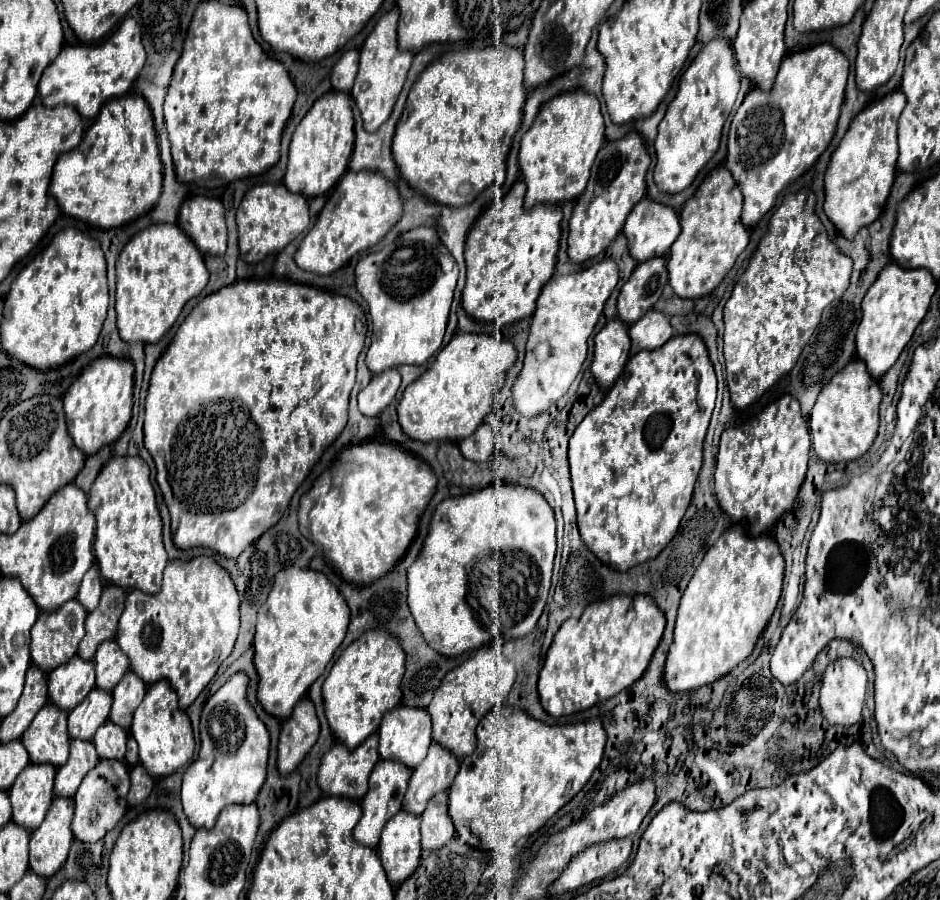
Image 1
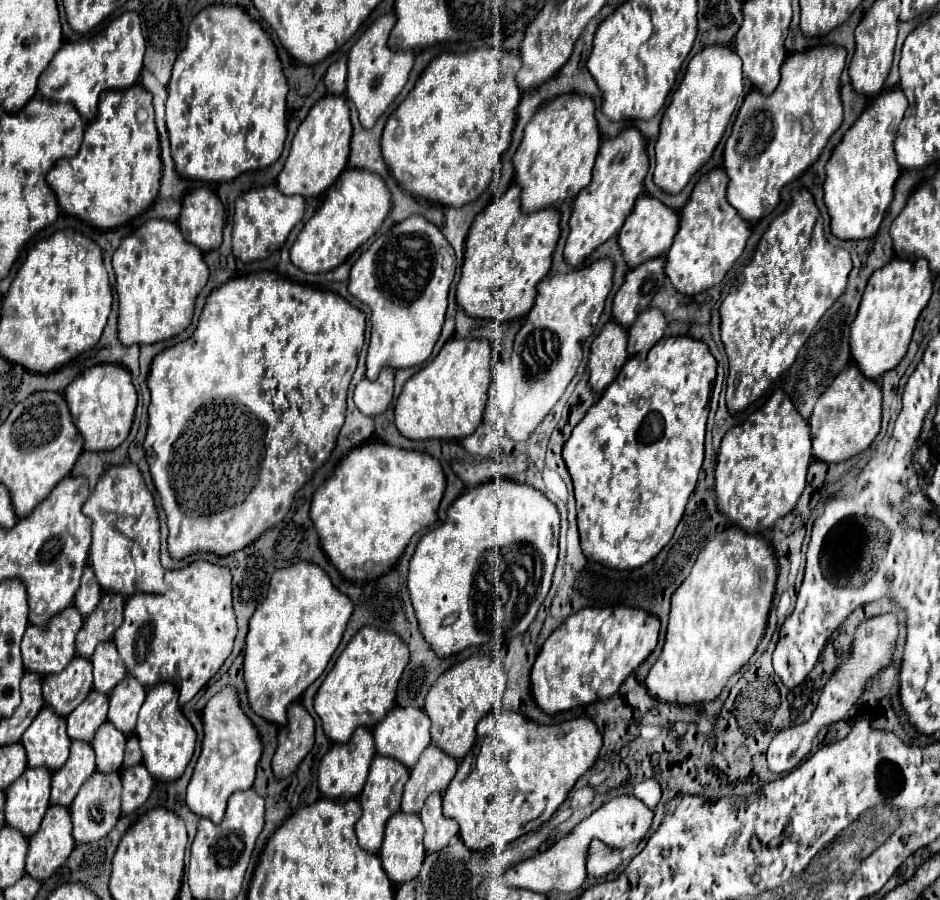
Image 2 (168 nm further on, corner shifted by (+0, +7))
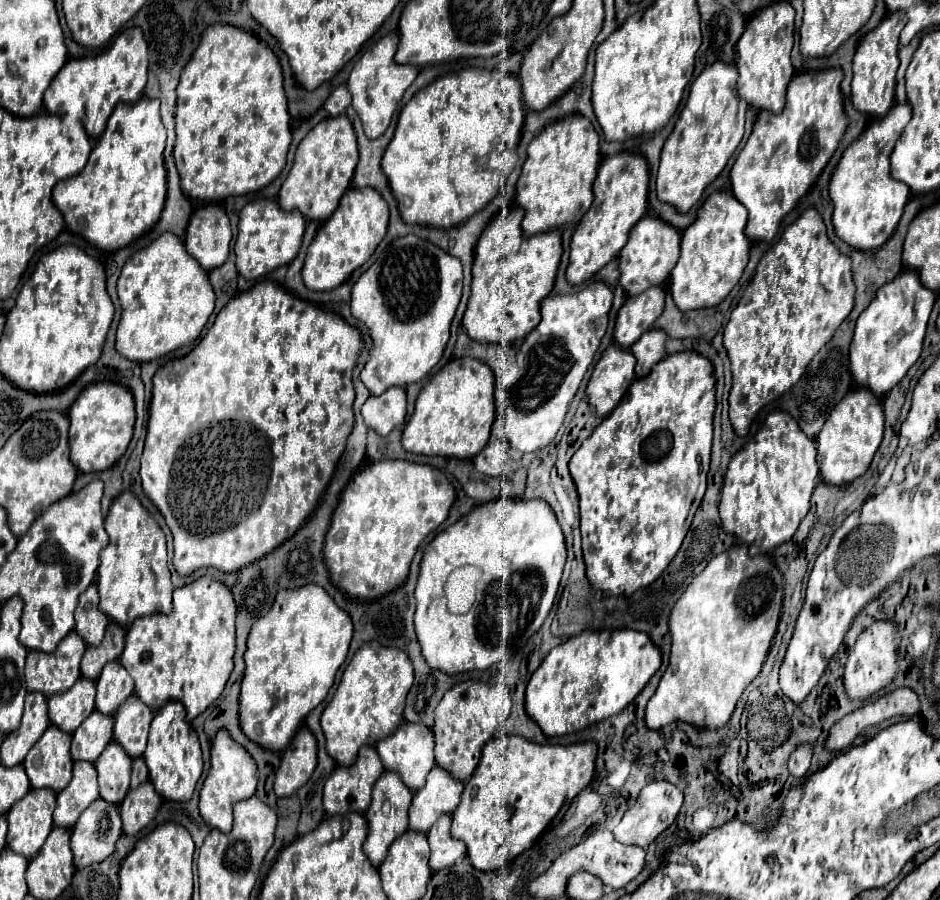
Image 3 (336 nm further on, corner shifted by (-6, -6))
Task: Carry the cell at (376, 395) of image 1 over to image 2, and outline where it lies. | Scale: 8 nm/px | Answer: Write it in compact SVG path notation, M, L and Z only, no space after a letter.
M386 366L386 370L380 370L376 380L360 380L360 384L354 388L354 404L364 416L376 416L382 414L394 394L394 370Z

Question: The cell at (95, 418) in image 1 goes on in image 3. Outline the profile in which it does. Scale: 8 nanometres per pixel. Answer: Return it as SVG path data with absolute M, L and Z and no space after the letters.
M118 383L88 385L68 411L70 417L70 459L82 473L110 469L126 451L134 431L134 397Z

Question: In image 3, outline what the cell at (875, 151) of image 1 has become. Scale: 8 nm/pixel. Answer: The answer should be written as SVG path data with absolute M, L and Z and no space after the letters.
M896 103L888 115L872 121L864 133L844 151L838 167L830 179L830 197L834 203L832 223L836 235L850 247L874 253L878 251L894 233L904 205L908 201L908 185L892 179L890 175L890 153L912 117L908 103Z

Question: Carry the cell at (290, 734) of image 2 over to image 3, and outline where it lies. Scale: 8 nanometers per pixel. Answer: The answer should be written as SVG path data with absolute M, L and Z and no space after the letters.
M302 727L282 755L274 781L274 791L278 797L290 797L312 777L316 767L316 751L318 747L314 735L308 727Z

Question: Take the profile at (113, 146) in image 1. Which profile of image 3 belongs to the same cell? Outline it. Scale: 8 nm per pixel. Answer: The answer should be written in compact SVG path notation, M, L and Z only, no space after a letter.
M158 99L118 103L84 171L62 179L52 191L52 203L62 211L68 229L102 251L118 251L154 227L166 201L164 143L166 129L160 121Z

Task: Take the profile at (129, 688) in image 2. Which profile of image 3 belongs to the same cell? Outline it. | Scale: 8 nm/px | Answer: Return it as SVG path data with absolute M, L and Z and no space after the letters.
M130 695L114 715L114 741L132 757L140 757L146 749L152 711L136 695Z

